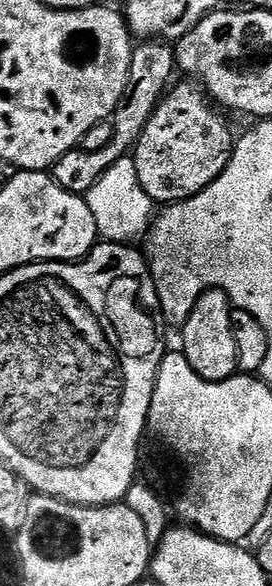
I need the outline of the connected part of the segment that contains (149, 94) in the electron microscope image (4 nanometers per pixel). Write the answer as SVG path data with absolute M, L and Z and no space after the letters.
M140 42L132 50L131 72L127 88L113 116L114 137L109 141L109 145L96 151L76 149L65 153L65 157L58 159L49 169L49 174L52 179L57 181L57 185L61 185L61 189L74 195L86 196L87 191L93 189L93 185L97 185L97 181L101 181L101 177L105 177L105 173L109 173L109 169L114 163L128 158L135 142L141 137L145 125L149 125L160 101L172 86L171 74L176 74L176 71L175 47L170 42Z

